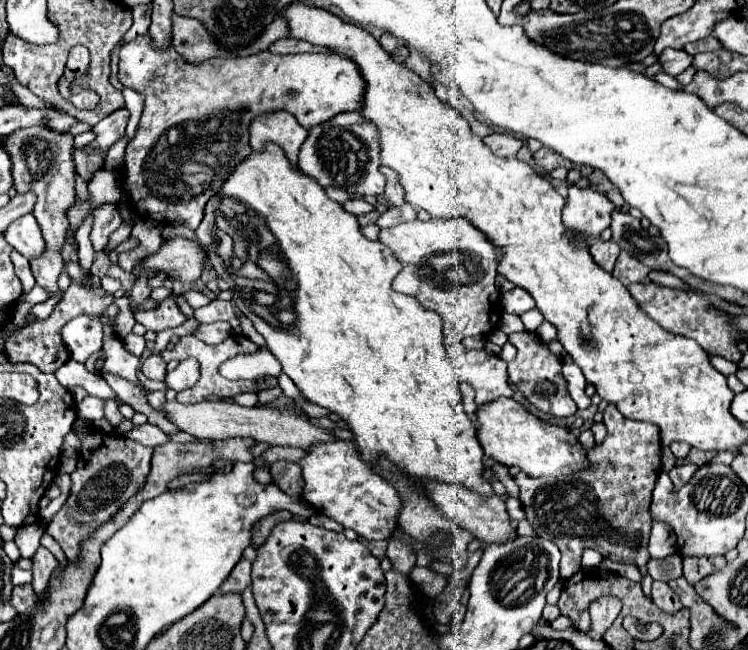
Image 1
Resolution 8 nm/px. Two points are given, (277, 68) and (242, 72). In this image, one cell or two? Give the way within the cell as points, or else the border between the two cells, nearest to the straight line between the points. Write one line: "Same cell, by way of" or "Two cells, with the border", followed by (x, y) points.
Same cell, by way of (264, 82)

